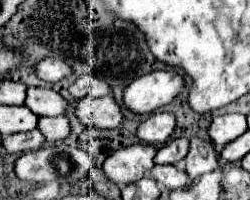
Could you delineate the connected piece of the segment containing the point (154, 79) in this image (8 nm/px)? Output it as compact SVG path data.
M157 69L137 77L123 93L125 105L133 113L153 113L171 103L185 87L185 79L175 71Z

